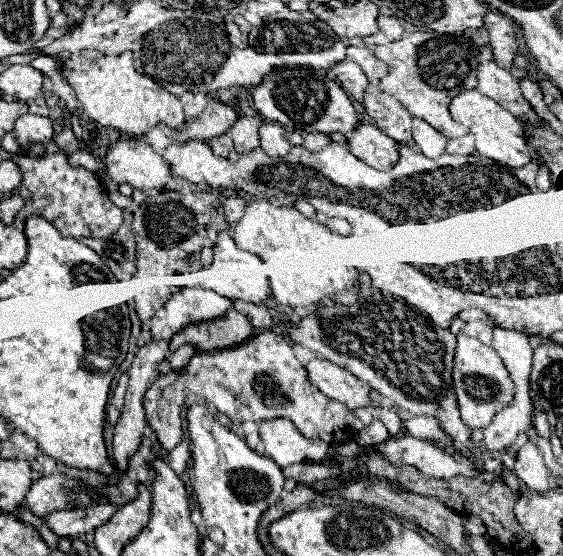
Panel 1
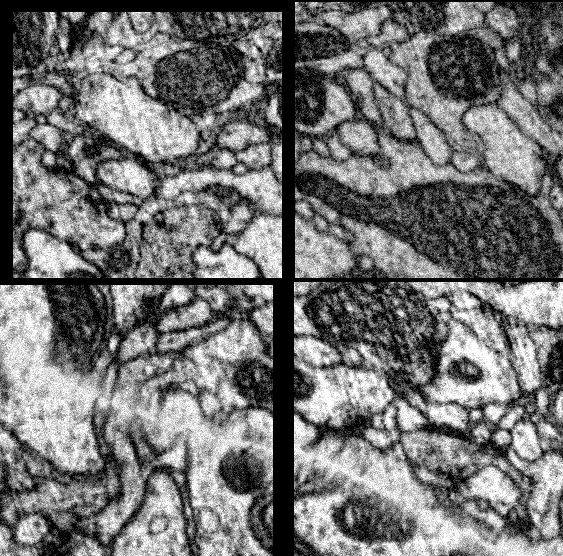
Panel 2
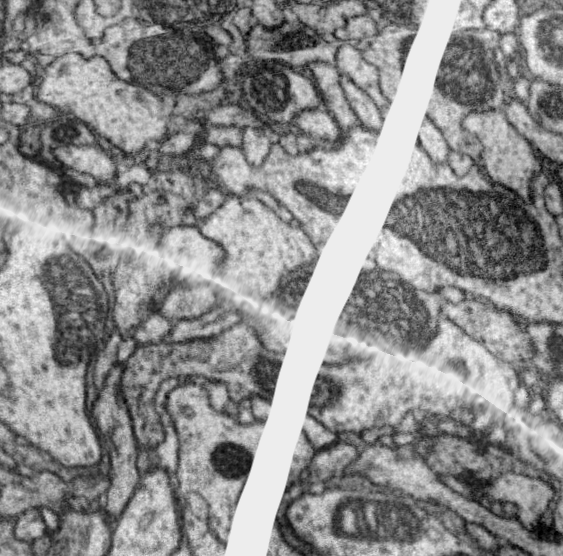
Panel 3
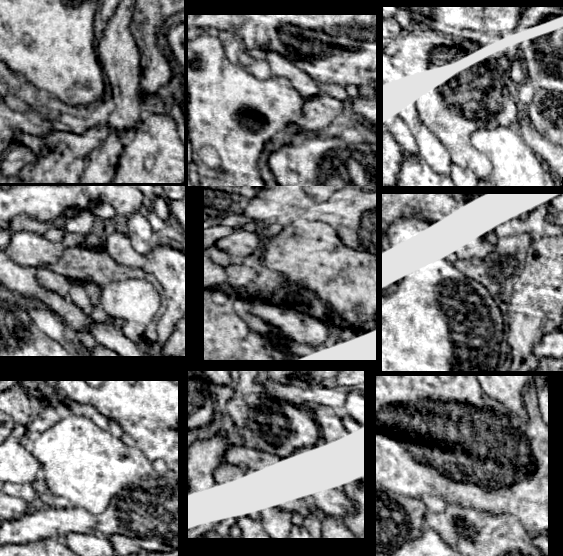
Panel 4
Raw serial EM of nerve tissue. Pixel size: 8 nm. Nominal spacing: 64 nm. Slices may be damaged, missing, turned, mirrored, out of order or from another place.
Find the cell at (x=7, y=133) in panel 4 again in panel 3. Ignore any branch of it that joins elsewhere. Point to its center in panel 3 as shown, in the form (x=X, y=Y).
(x=11, y=494)

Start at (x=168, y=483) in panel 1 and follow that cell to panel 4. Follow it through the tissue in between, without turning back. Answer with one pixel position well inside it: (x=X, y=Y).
(x=153, y=168)

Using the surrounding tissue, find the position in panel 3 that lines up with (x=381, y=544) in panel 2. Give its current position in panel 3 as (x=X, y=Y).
(x=383, y=544)

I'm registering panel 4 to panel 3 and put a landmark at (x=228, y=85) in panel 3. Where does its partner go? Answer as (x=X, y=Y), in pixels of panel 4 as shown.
(x=229, y=425)

